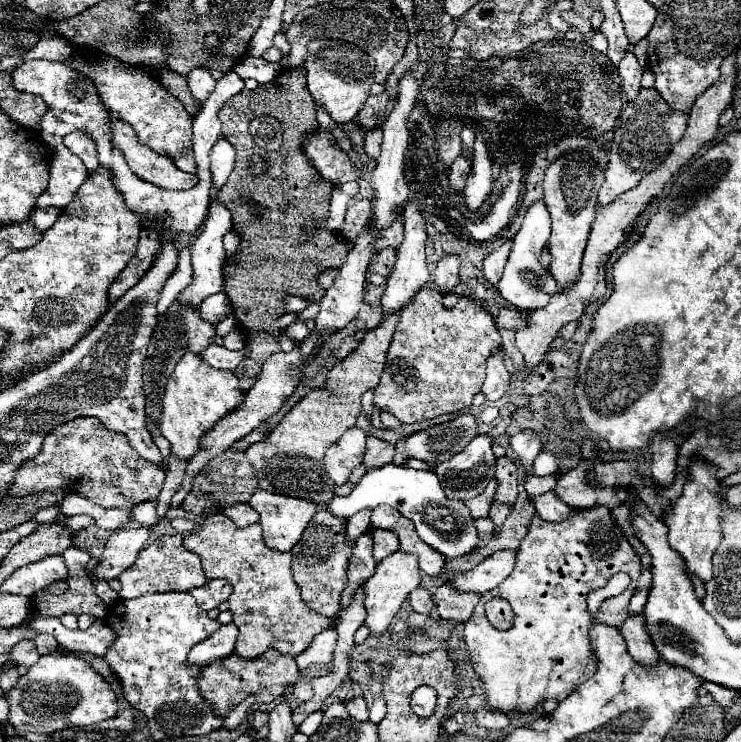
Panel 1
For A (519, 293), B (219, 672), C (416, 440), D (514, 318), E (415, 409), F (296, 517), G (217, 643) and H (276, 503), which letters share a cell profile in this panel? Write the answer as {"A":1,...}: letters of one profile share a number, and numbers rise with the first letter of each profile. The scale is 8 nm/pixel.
{"A":1,"B":2,"C":3,"D":4,"E":5,"F":6,"G":7,"H":6}

